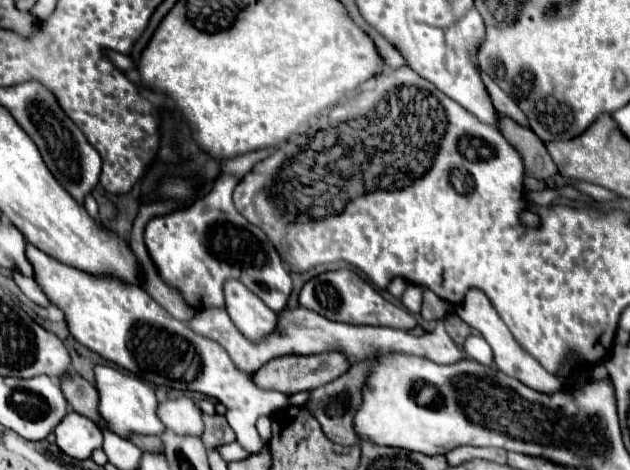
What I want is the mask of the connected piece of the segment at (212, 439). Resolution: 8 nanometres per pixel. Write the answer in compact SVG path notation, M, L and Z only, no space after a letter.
M202 414L202 420L204 420L204 432L200 438L208 450L216 448L220 444L230 444L236 440L230 424L226 422L226 418L222 414L214 414L214 416Z

